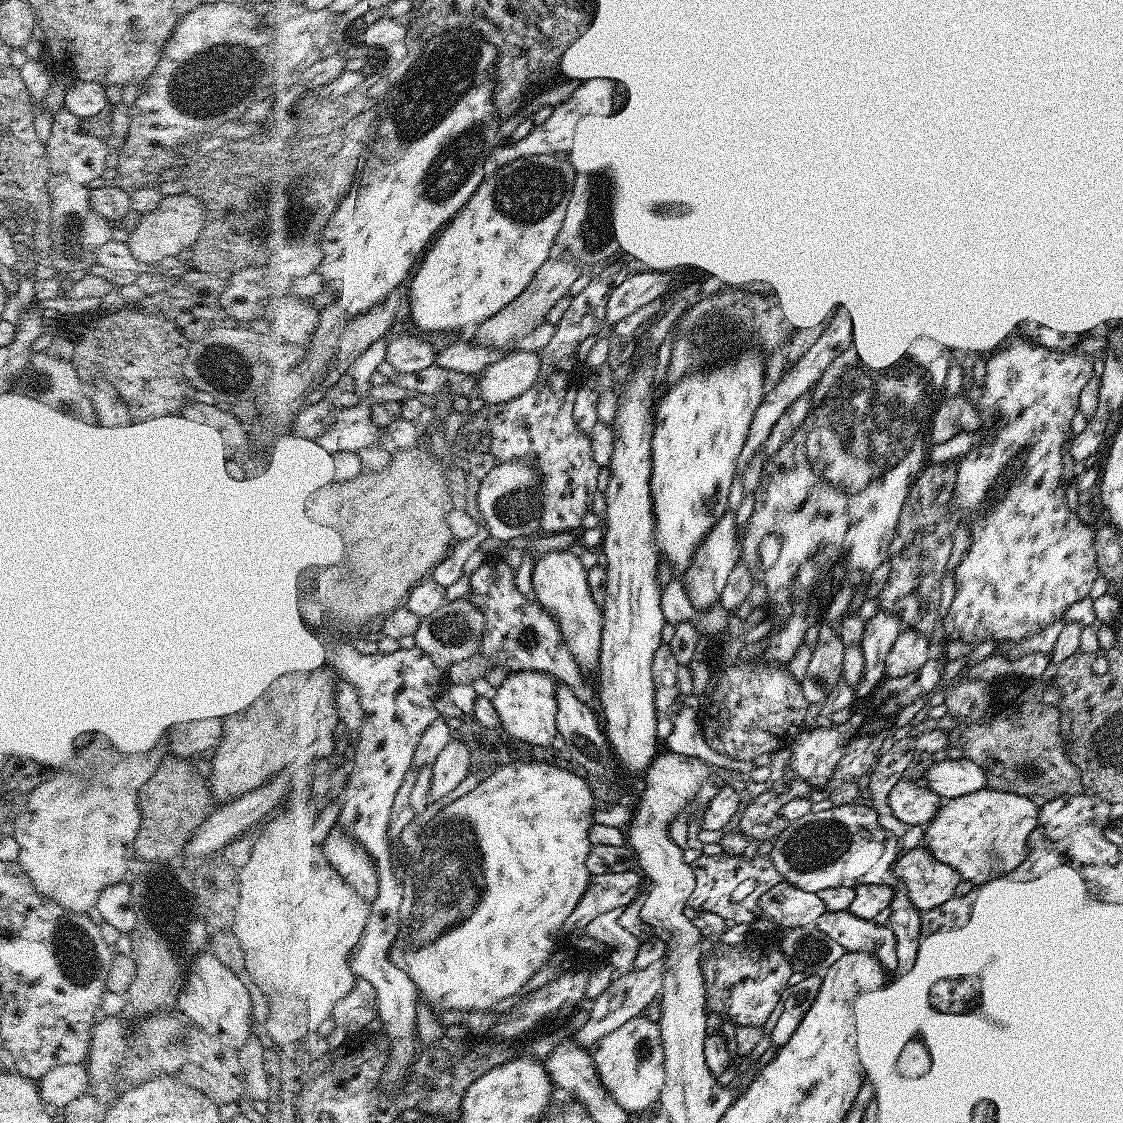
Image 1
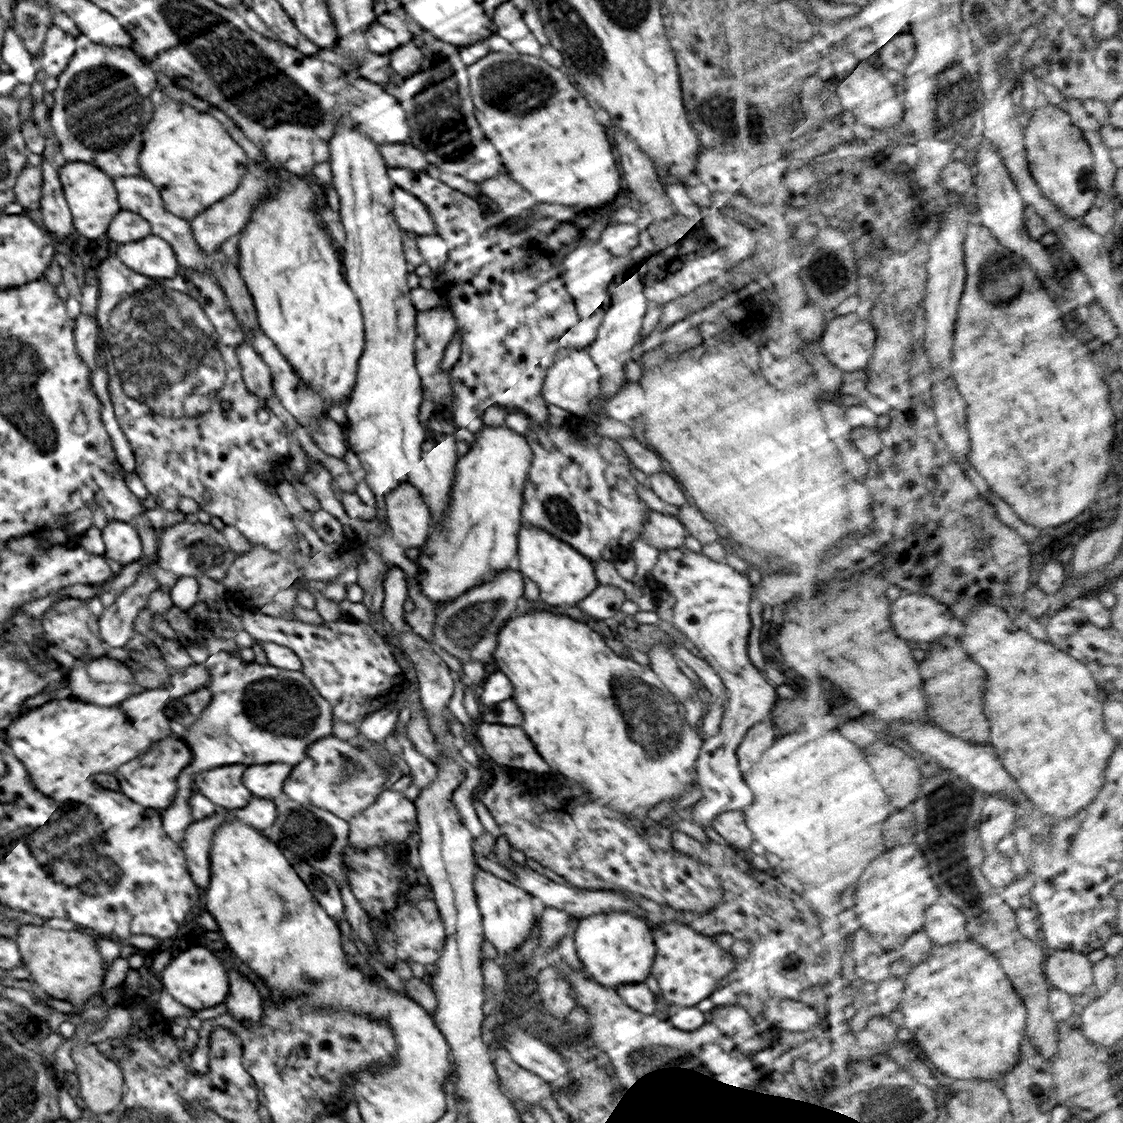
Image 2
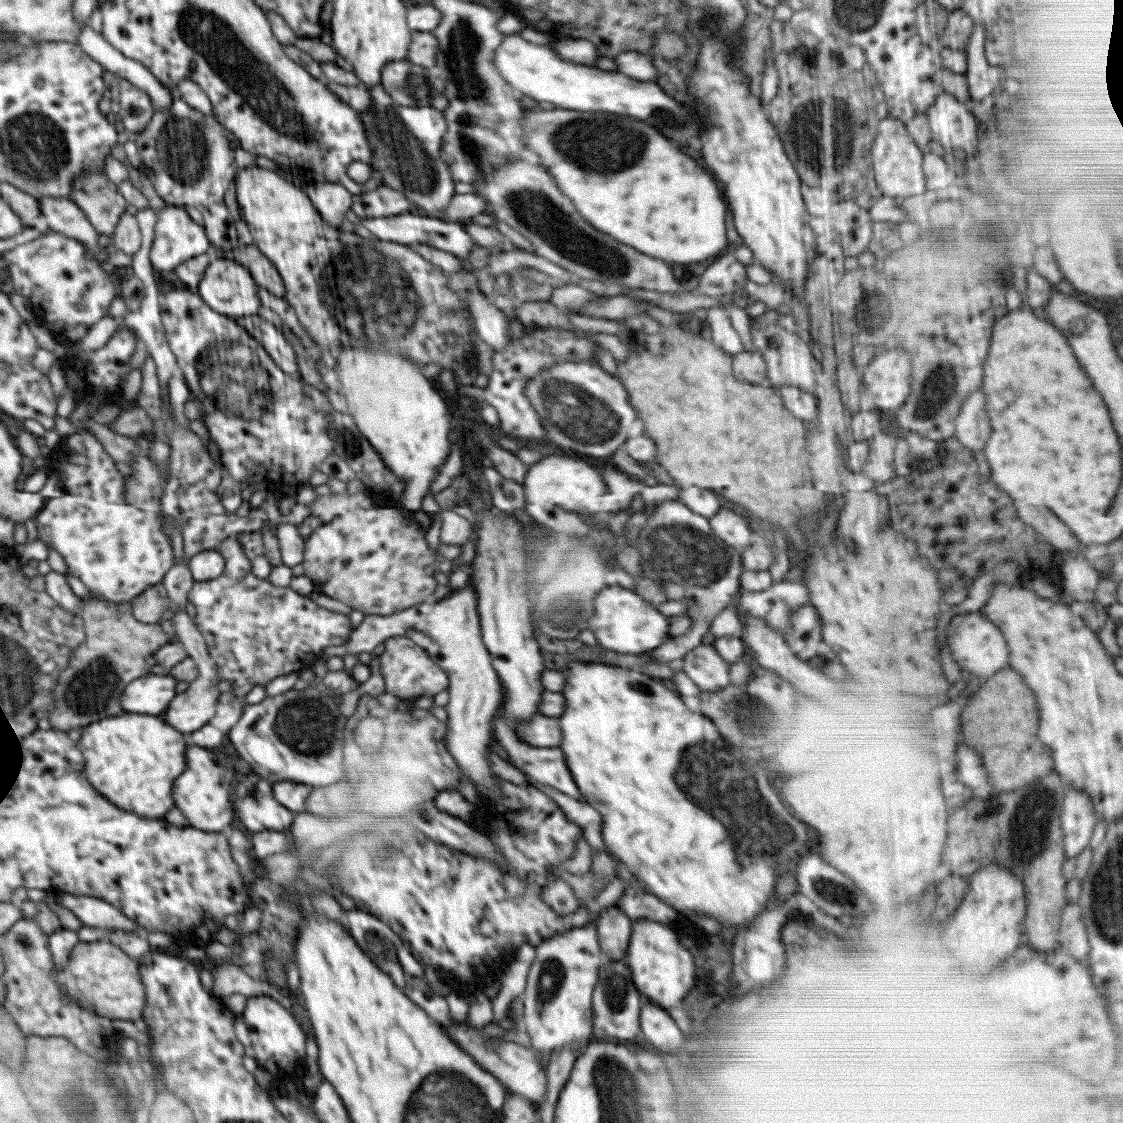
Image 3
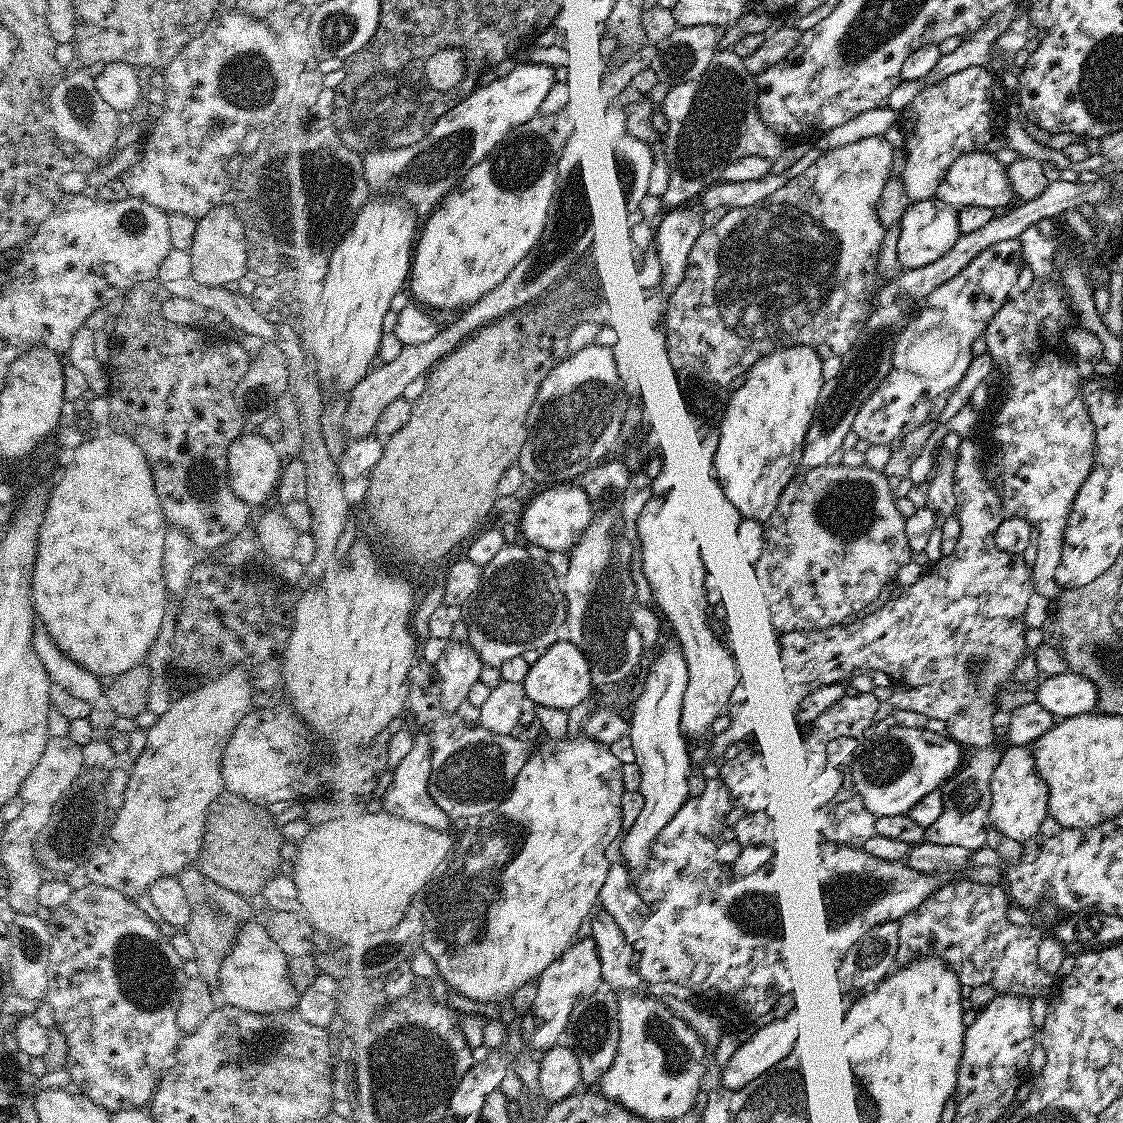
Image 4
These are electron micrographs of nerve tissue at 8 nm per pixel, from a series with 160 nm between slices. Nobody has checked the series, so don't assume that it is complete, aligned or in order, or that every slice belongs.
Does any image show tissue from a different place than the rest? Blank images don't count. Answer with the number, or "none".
none

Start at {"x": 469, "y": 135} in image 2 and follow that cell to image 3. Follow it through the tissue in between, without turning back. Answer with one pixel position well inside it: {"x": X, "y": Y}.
{"x": 484, "y": 137}

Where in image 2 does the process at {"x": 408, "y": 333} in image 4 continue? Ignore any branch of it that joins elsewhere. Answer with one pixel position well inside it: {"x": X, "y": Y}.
{"x": 620, "y": 241}

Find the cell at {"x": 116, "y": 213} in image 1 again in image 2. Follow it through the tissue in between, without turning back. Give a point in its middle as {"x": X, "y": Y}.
{"x": 900, "y": 54}

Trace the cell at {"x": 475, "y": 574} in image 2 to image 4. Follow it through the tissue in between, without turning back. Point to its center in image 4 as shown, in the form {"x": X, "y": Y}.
{"x": 556, "y": 520}

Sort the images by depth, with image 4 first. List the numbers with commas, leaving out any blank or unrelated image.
4, 3, 1, 2

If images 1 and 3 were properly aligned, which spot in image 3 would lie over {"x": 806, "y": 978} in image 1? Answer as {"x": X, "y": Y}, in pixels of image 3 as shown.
{"x": 365, "y": 911}

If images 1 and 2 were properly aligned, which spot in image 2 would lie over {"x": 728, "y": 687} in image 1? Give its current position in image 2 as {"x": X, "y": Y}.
{"x": 308, "y": 542}

